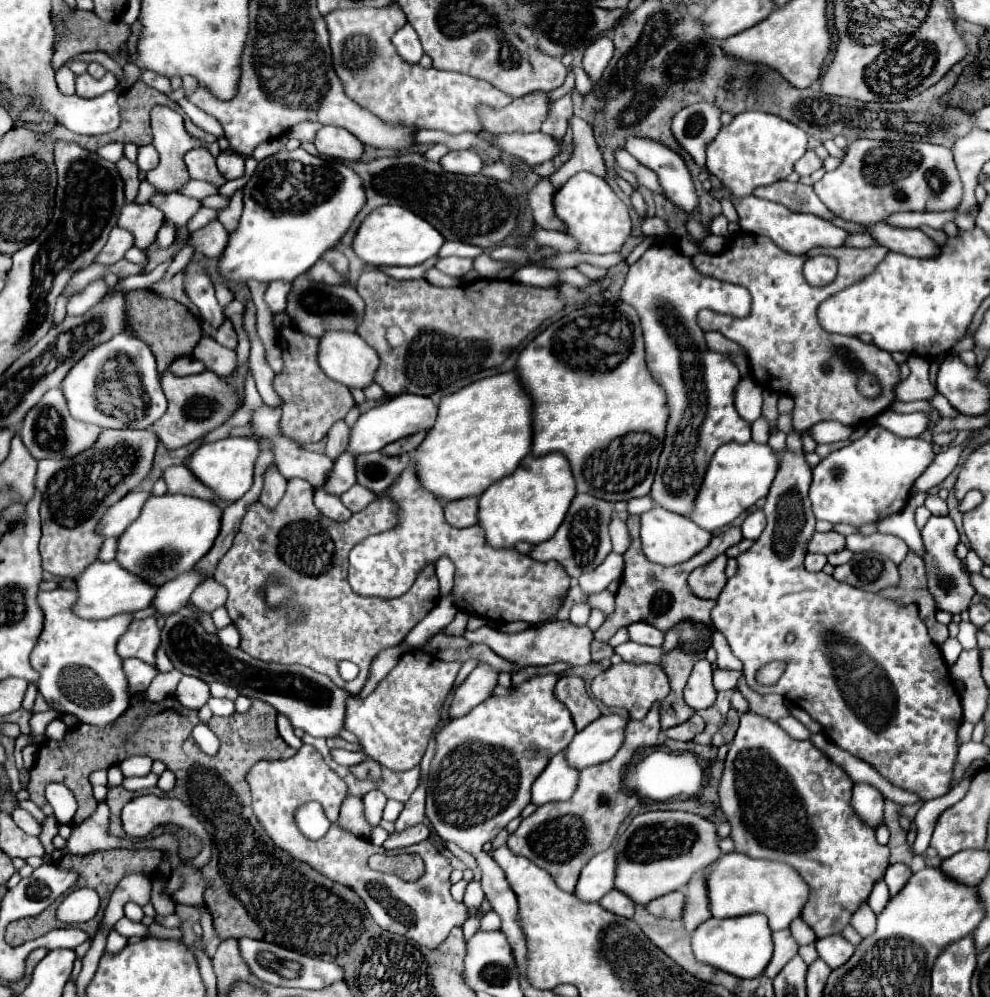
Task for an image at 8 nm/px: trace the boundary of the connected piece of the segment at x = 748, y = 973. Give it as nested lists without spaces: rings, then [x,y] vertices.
[[[748,914],[736,918],[710,918],[692,934],[692,950],[700,962],[712,964],[740,978],[760,976],[772,958],[772,930],[764,914]]]

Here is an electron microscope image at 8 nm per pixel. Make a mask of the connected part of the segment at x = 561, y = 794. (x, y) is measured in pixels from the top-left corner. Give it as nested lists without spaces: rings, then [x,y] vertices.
[[[564,752],[556,754],[532,786],[532,804],[542,806],[554,800],[568,800],[578,786],[578,774],[568,764]]]

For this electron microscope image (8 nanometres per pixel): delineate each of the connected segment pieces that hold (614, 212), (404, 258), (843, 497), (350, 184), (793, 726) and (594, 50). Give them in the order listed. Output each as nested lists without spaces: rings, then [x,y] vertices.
[[[578,172],[576,176],[572,176],[556,192],[554,210],[556,216],[566,224],[568,234],[580,242],[578,252],[590,252],[590,254],[618,252],[624,240],[630,236],[632,224],[630,224],[630,214],[626,204],[614,194],[614,190],[606,184],[606,180],[596,174]]]
[[[380,206],[374,210],[360,226],[354,238],[354,252],[372,268],[378,266],[416,266],[438,254],[444,244],[444,236],[430,226],[426,220],[418,218],[404,206]]]
[[[878,424],[870,426],[862,438],[828,454],[812,470],[814,480],[810,486],[810,500],[812,500],[812,510],[816,514],[816,520],[828,520],[832,524],[852,524],[852,526],[860,528],[864,524],[876,524],[876,522],[884,520],[886,516],[898,514],[908,502],[908,494],[910,494],[914,480],[928,468],[928,464],[932,460],[934,460],[934,450],[932,450],[932,444],[928,444],[926,440],[900,438]]]
[[[284,148],[278,154],[264,158],[258,164],[256,174],[244,186],[244,214],[240,218],[240,228],[230,234],[226,254],[222,254],[220,276],[244,284],[252,278],[260,282],[294,280],[310,270],[326,250],[338,246],[364,204],[366,192],[362,178],[352,168],[344,166],[340,160],[312,156],[304,148],[296,148],[292,152]]]
[[[792,716],[780,718],[778,724],[780,724],[792,738],[796,738],[796,740],[808,740],[808,738],[810,738],[810,732],[808,732],[796,718],[792,718]]]
[[[600,36],[598,40],[594,40],[586,48],[584,60],[582,60],[582,68],[590,76],[592,82],[600,82],[602,80],[602,72],[608,66],[612,54],[614,54],[614,44],[612,44],[612,40],[608,36]]]

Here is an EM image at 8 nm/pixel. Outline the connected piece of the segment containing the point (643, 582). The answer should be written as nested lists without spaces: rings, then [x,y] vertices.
[[[630,516],[626,520],[628,524],[628,532],[630,532],[630,546],[624,552],[624,572],[622,572],[622,582],[620,582],[620,590],[616,594],[616,610],[610,618],[606,618],[606,622],[593,633],[594,639],[608,643],[610,638],[616,634],[616,630],[626,628],[630,624],[618,624],[618,622],[646,622],[656,626],[662,632],[668,632],[676,622],[682,620],[690,620],[690,622],[702,622],[702,624],[712,624],[710,620],[710,612],[716,606],[714,600],[702,600],[698,596],[692,594],[692,590],[688,588],[688,574],[698,568],[704,566],[706,562],[714,560],[716,556],[724,554],[730,546],[738,544],[742,540],[742,532],[738,526],[730,526],[728,530],[724,530],[724,534],[712,536],[710,544],[700,550],[696,556],[692,556],[690,560],[676,564],[676,566],[662,566],[662,564],[654,564],[650,562],[640,548],[640,534],[638,534],[638,516]]]

